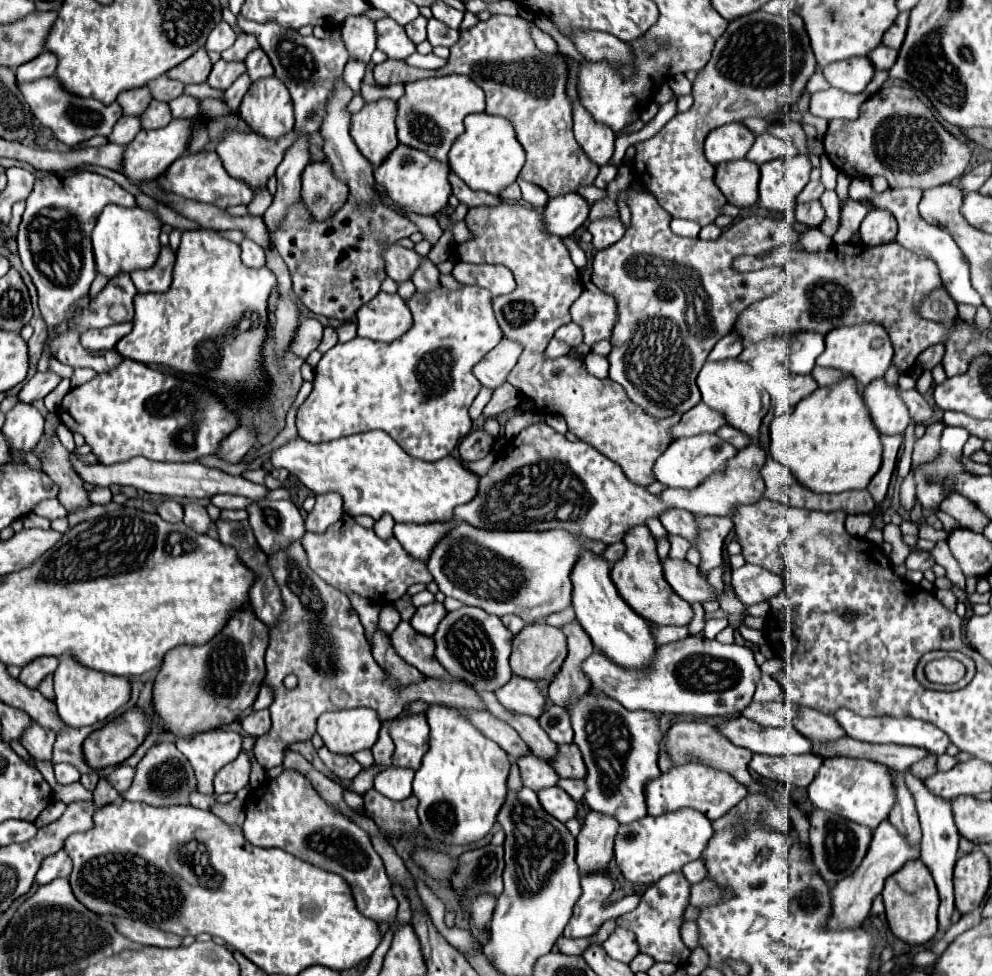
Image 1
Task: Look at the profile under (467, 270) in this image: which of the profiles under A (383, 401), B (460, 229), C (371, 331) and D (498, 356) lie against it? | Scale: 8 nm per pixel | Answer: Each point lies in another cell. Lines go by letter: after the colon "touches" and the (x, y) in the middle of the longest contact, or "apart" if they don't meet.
A: touches (479, 286)
B: apart
C: apart
D: apart

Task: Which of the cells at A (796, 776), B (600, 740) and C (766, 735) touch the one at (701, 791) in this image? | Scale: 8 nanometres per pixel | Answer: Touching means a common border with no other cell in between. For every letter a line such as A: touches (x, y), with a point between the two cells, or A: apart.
A: apart
B: touches (644, 792)
C: apart

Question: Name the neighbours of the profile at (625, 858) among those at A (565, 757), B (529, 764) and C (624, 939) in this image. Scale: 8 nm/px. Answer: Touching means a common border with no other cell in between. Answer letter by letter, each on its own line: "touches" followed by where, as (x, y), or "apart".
A: apart
B: apart
C: apart

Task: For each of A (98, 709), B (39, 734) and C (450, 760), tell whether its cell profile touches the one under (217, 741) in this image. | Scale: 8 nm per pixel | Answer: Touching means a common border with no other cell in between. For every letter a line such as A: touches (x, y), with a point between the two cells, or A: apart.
A: apart
B: apart
C: apart

